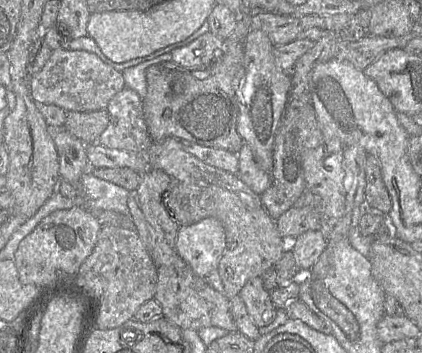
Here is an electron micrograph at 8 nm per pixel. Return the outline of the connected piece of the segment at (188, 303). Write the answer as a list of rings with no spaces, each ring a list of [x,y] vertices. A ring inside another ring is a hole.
[[[157,267],[154,300],[162,308],[162,317],[182,330],[212,326],[209,304],[173,268]]]

